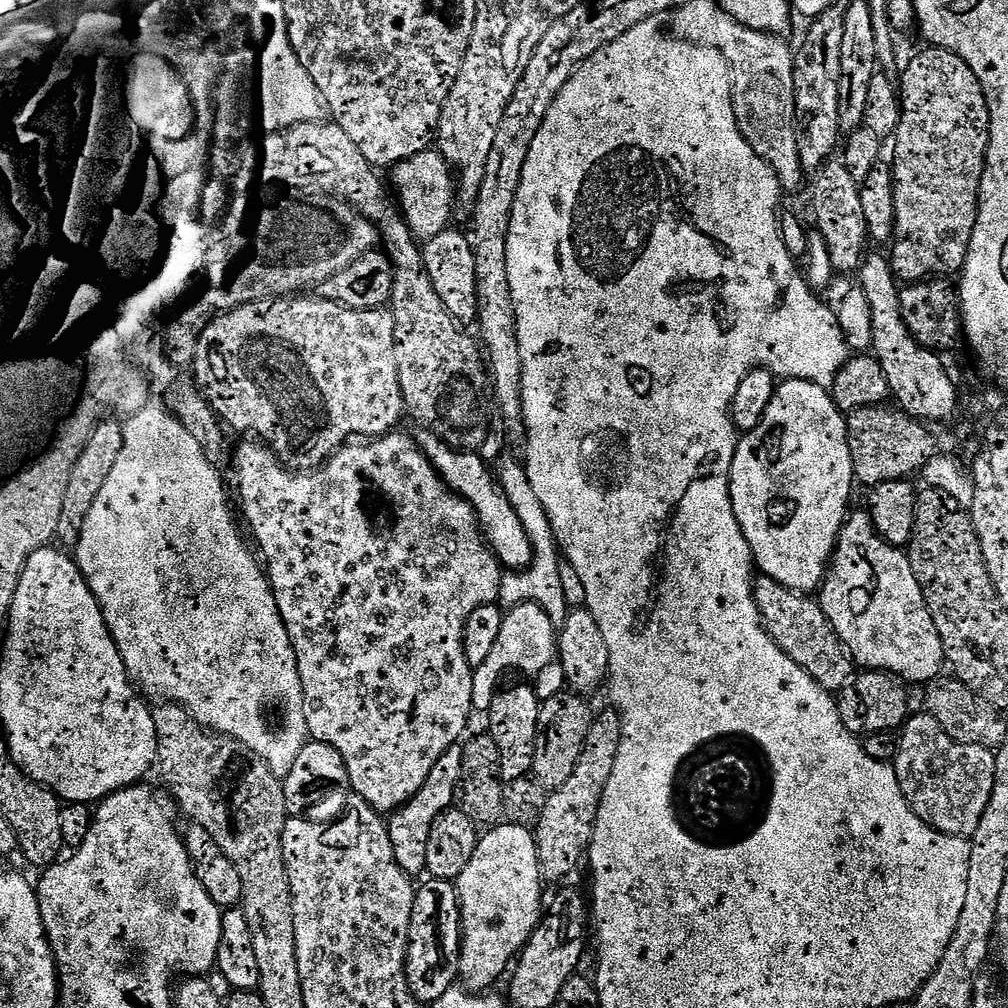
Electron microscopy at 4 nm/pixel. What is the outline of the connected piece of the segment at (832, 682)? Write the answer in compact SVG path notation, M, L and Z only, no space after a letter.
M763 574L753 579L752 597L768 637L827 692L843 693L853 679L854 664L819 603L811 595L790 590Z

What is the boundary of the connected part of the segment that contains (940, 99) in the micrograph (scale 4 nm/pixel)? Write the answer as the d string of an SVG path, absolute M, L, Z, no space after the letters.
M925 47L925 52L920 52L908 64L904 77L898 80L898 91L900 97L900 125L894 135L896 142L896 161L891 161L890 167L893 174L895 188L893 190L894 214L896 224L893 226L893 236L890 241L890 259L892 262L892 273L896 275L897 281L905 285L915 284L918 280L929 278L952 278L963 269L968 251L970 250L970 238L974 234L974 226L980 209L980 187L982 186L982 174L984 173L984 159L988 156L988 143L990 142L990 110L988 109L988 93L978 82L974 70L966 66L958 54L954 54L945 48Z

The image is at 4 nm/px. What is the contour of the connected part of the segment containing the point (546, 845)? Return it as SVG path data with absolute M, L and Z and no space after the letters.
M609 710L601 716L599 713L586 734L586 742L582 746L582 754L576 760L574 770L559 786L547 793L540 820L534 825L540 855L540 871L545 881L560 880L563 876L570 875L585 859L592 844L599 803L602 802L606 782L610 782L610 774L618 758L621 734L622 722L619 712Z

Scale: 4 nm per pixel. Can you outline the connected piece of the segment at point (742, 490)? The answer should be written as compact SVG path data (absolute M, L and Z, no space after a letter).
M784 380L776 388L776 393L768 400L768 405L764 408L764 413L760 416L760 421L749 430L748 433L739 437L734 462L730 470L730 498L734 506L734 518L740 516L766 516L766 518L782 518L782 524L834 524L834 526L844 526L845 520L850 515L848 503L852 500L852 487L854 481L848 476L848 464L852 461L850 454L850 442L848 441L848 422L845 413L837 408L832 393L827 388L818 386L814 382L805 380Z

